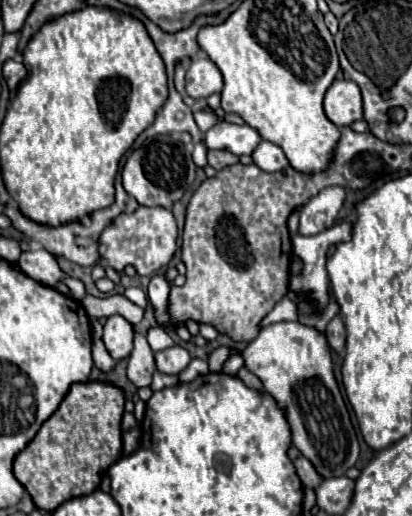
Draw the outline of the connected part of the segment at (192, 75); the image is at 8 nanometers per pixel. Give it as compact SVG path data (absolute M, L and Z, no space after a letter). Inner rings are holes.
M208 57L192 59L186 71L186 93L194 99L210 97L222 91L222 73Z

